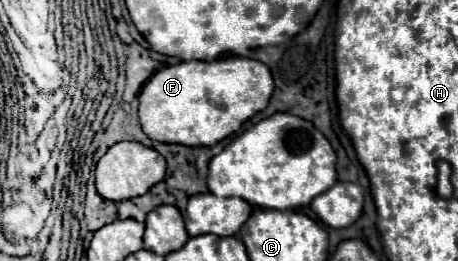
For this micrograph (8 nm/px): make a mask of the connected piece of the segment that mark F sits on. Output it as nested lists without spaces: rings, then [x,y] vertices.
[[[229,57],[221,61],[183,61],[161,67],[139,95],[139,119],[153,141],[187,147],[215,145],[235,133],[249,117],[267,107],[273,93],[269,67],[255,59]]]

